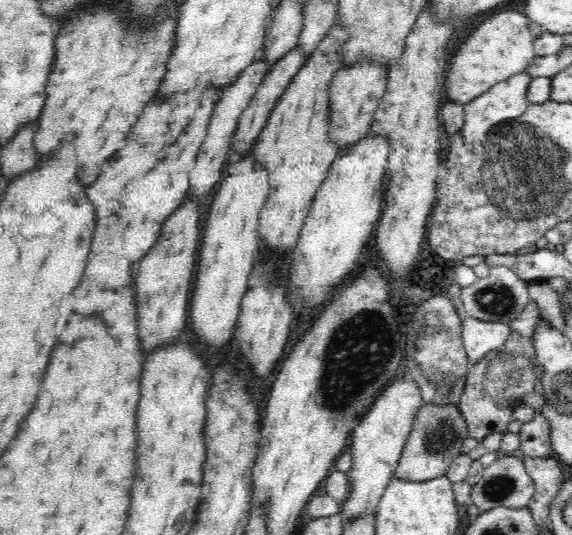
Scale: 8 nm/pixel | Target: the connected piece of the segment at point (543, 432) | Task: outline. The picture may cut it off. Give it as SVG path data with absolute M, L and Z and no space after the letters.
M543 415L535 417L522 424L519 432L520 449L525 455L533 458L552 456L550 441L550 424Z

